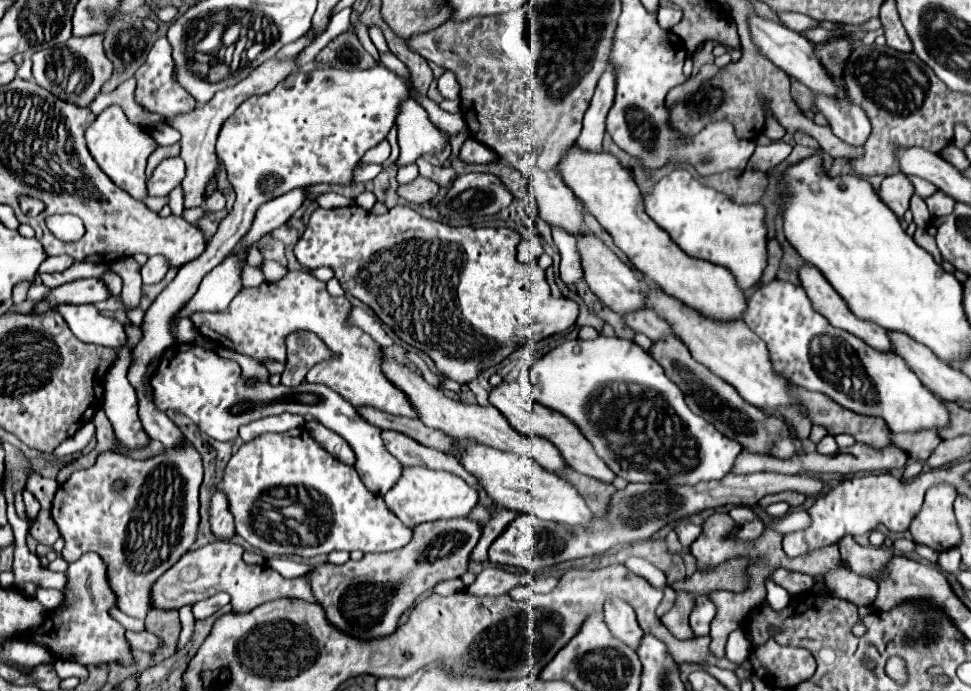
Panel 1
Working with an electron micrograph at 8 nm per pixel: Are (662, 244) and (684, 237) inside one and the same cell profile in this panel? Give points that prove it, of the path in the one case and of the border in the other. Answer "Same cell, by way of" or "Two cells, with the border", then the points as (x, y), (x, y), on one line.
Two cells, with the border (643, 195), (648, 216), (658, 226), (661, 226), (688, 256), (707, 260), (712, 262), (712, 264), (727, 268), (734, 275), (736, 284), (743, 291)

